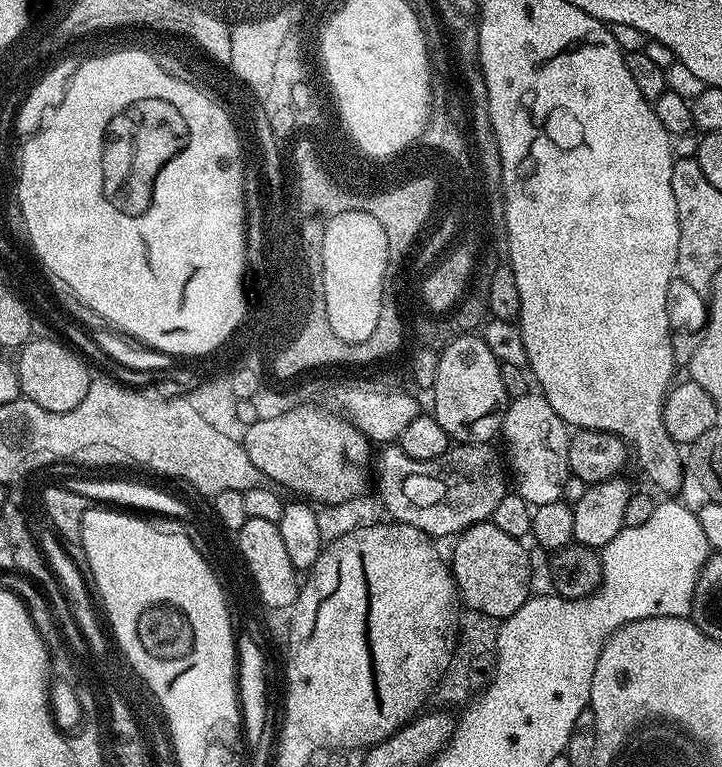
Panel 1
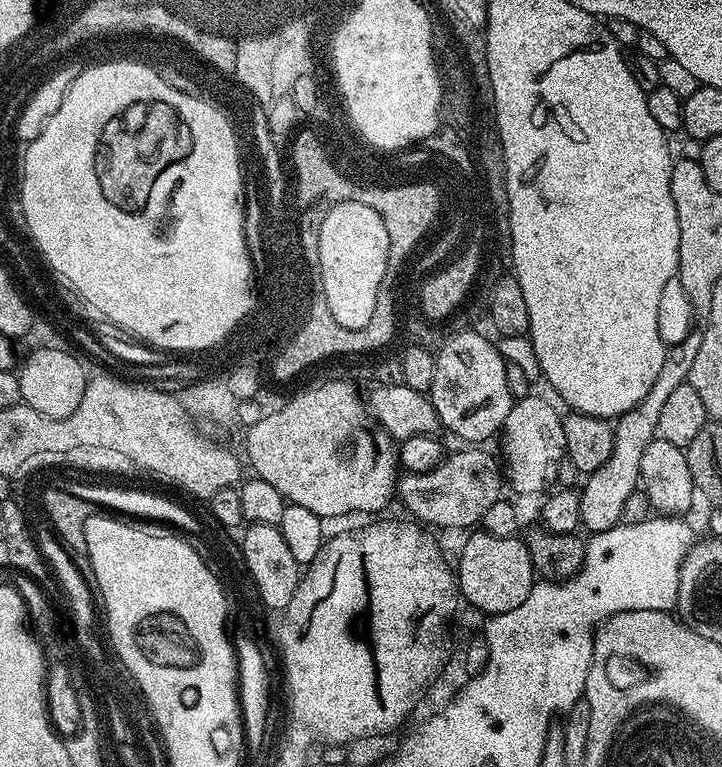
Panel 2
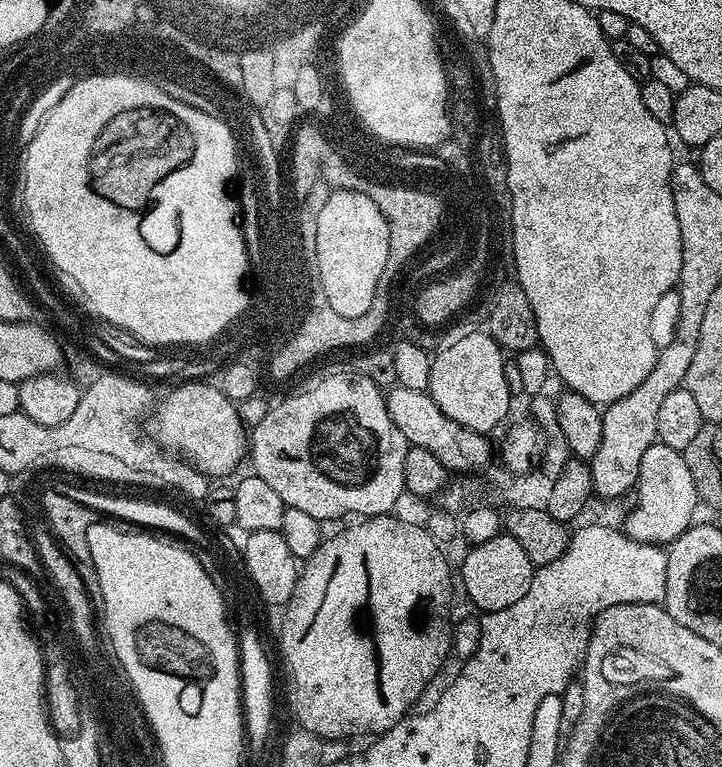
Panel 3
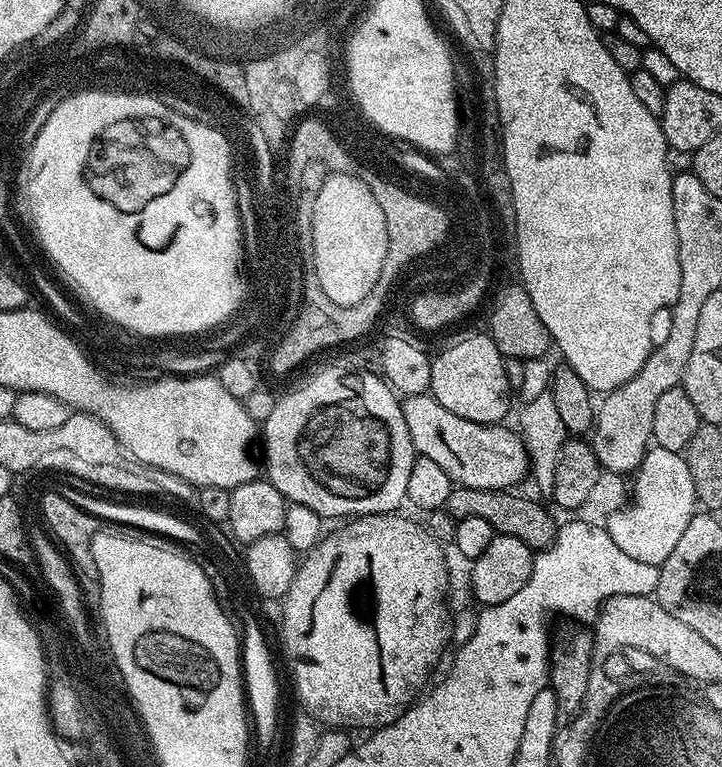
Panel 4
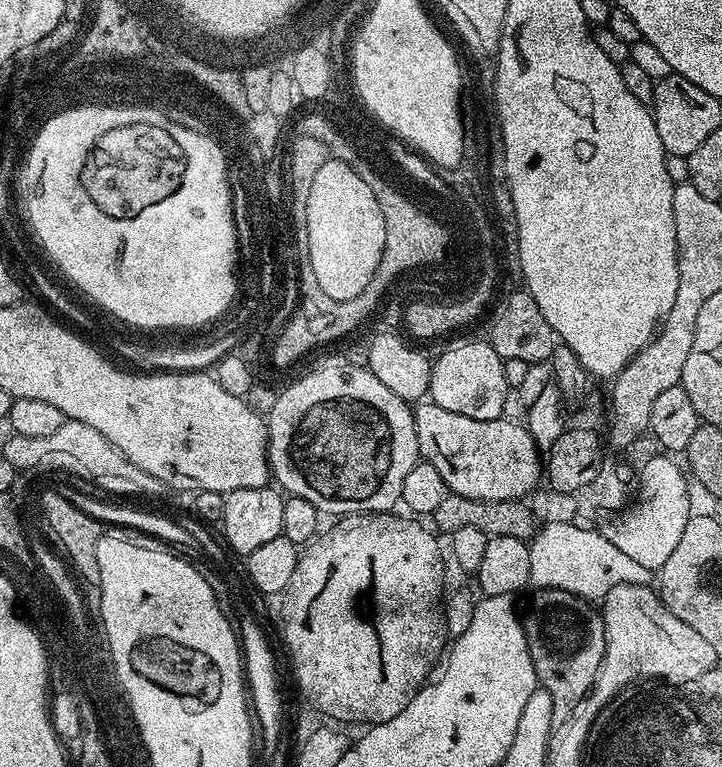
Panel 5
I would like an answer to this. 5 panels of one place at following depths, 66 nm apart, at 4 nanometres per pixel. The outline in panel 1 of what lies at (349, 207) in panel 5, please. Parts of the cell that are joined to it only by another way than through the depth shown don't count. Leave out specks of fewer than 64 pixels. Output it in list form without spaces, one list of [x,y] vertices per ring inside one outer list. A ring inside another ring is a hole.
[[[362,209],[327,217],[322,241],[322,278],[325,286],[326,316],[330,327],[346,343],[365,343],[385,303],[383,279],[386,278],[388,243],[386,230],[374,214]]]

